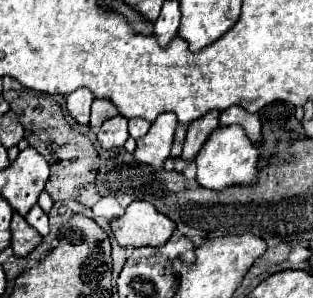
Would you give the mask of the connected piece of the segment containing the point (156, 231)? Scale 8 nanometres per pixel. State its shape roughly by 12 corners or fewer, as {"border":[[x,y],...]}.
{"border":[[150,202],[110,222],[120,246],[162,246],[176,226]]}

